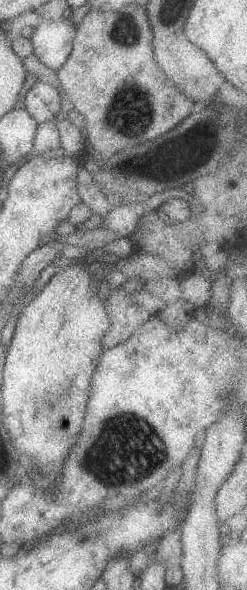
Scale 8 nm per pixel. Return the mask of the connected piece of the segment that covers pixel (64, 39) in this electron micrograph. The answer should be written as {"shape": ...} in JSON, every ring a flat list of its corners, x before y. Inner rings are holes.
{"shape":[[70,18,41,20,30,38,33,54,42,65,56,72,70,55,75,28]]}

